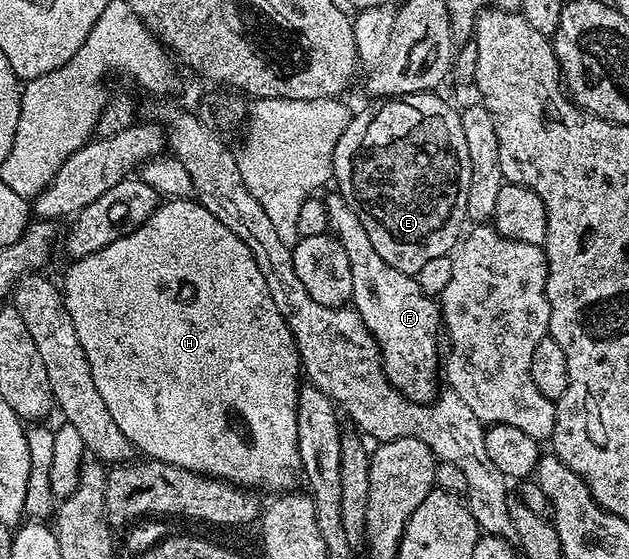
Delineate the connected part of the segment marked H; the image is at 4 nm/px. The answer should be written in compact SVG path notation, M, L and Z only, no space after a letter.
M170 199L159 204L158 210L139 229L116 239L112 243L108 243L108 247L104 247L99 253L77 258L71 265L74 266L67 271L66 285L64 284L64 298L68 314L71 315L72 321L75 323L76 336L80 339L80 344L84 347L84 352L88 357L93 382L96 383L96 388L100 391L105 406L108 407L109 414L112 415L117 427L127 436L139 454L156 461L163 461L169 465L175 465L181 469L187 469L193 473L200 473L220 481L228 481L235 487L258 487L254 485L263 485L266 489L278 489L274 491L290 491L297 486L294 484L297 483L298 477L300 481L300 470L302 469L301 459L298 457L296 435L297 397L300 388L298 348L294 342L294 336L290 334L288 323L284 323L284 315L280 315L280 311L276 311L276 303L272 303L272 295L268 295L268 283L264 283L264 275L260 275L260 267L256 267L252 251L248 251L244 239L232 235L232 231L228 231L228 227L224 227L224 223L220 223L220 219L216 219L216 215L212 215L212 211L208 211L203 205L198 204L197 200Z

